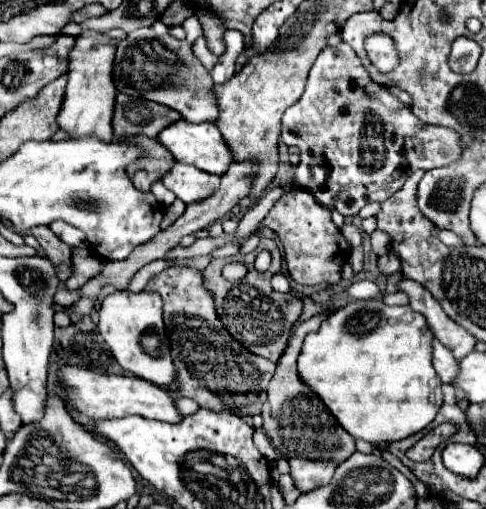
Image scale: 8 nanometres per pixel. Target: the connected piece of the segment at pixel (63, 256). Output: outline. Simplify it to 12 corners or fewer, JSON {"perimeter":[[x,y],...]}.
{"perimeter":[[49,226],[23,232],[33,234],[45,256],[55,264],[59,280],[73,272],[71,248]]}

